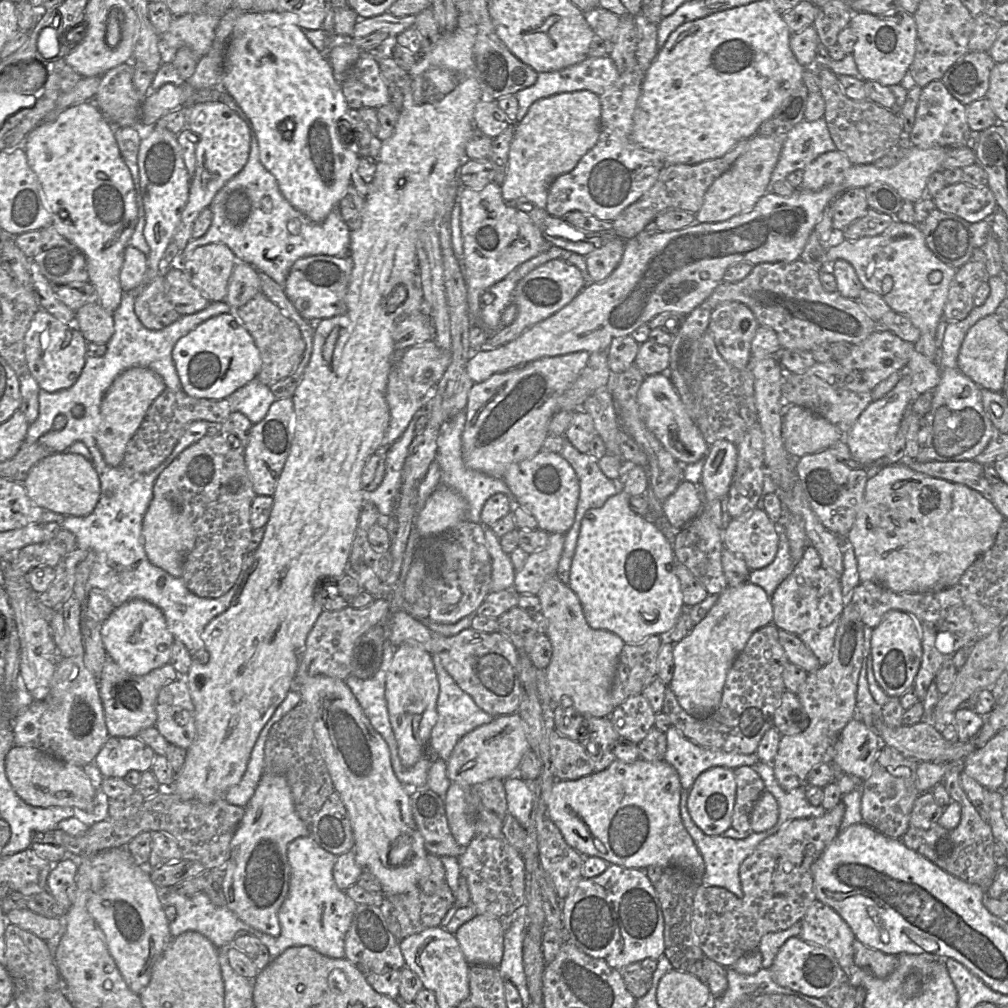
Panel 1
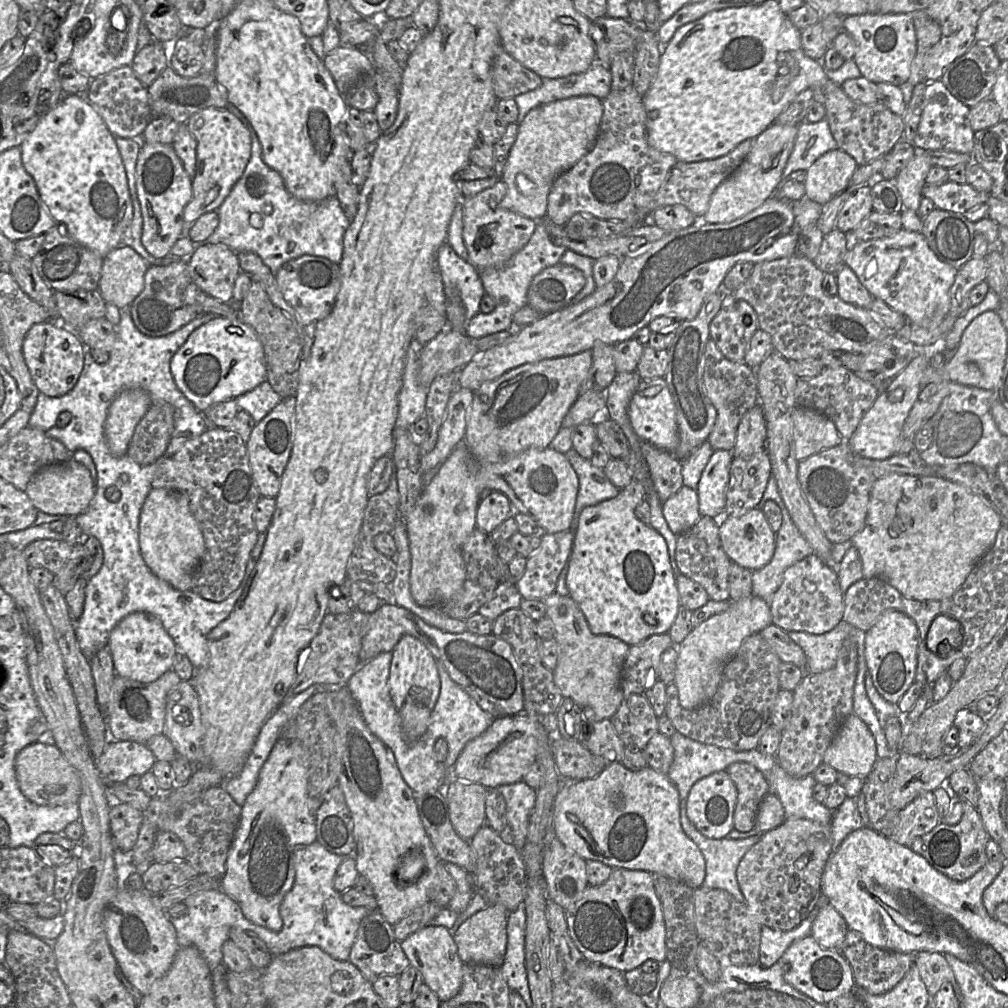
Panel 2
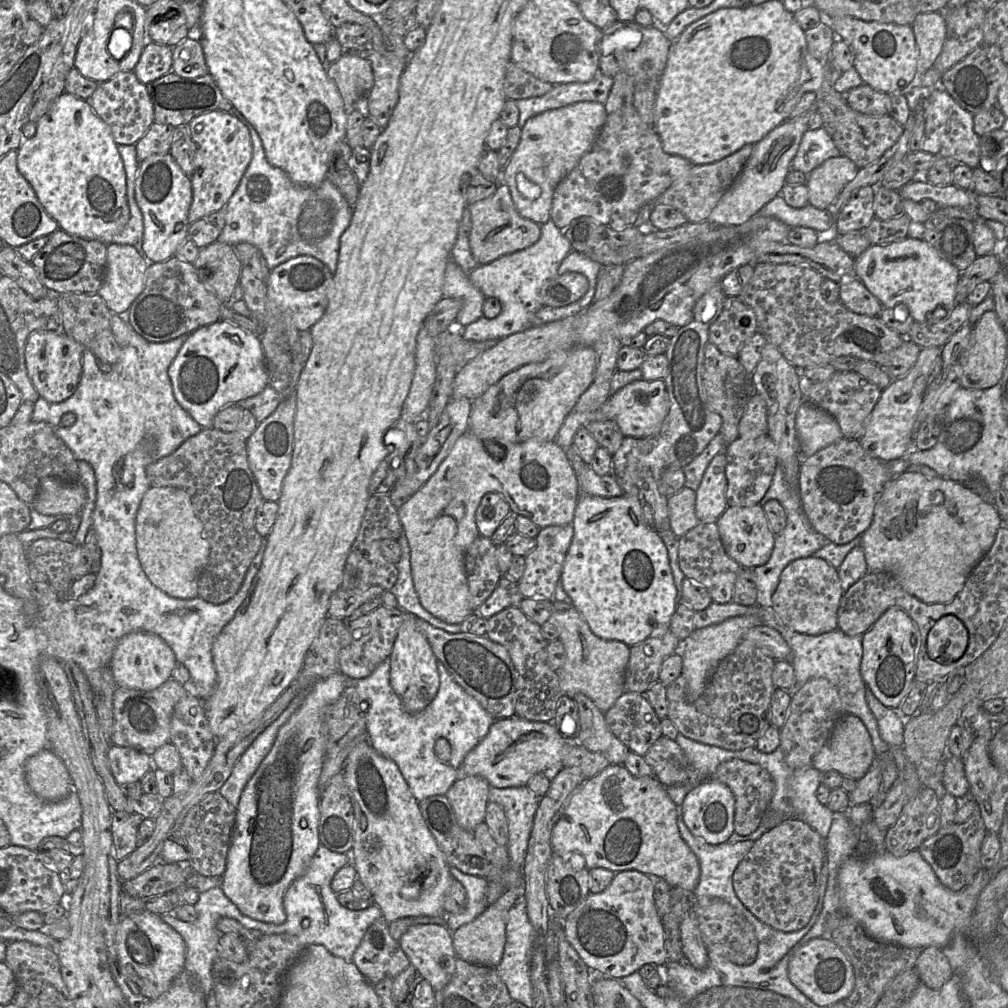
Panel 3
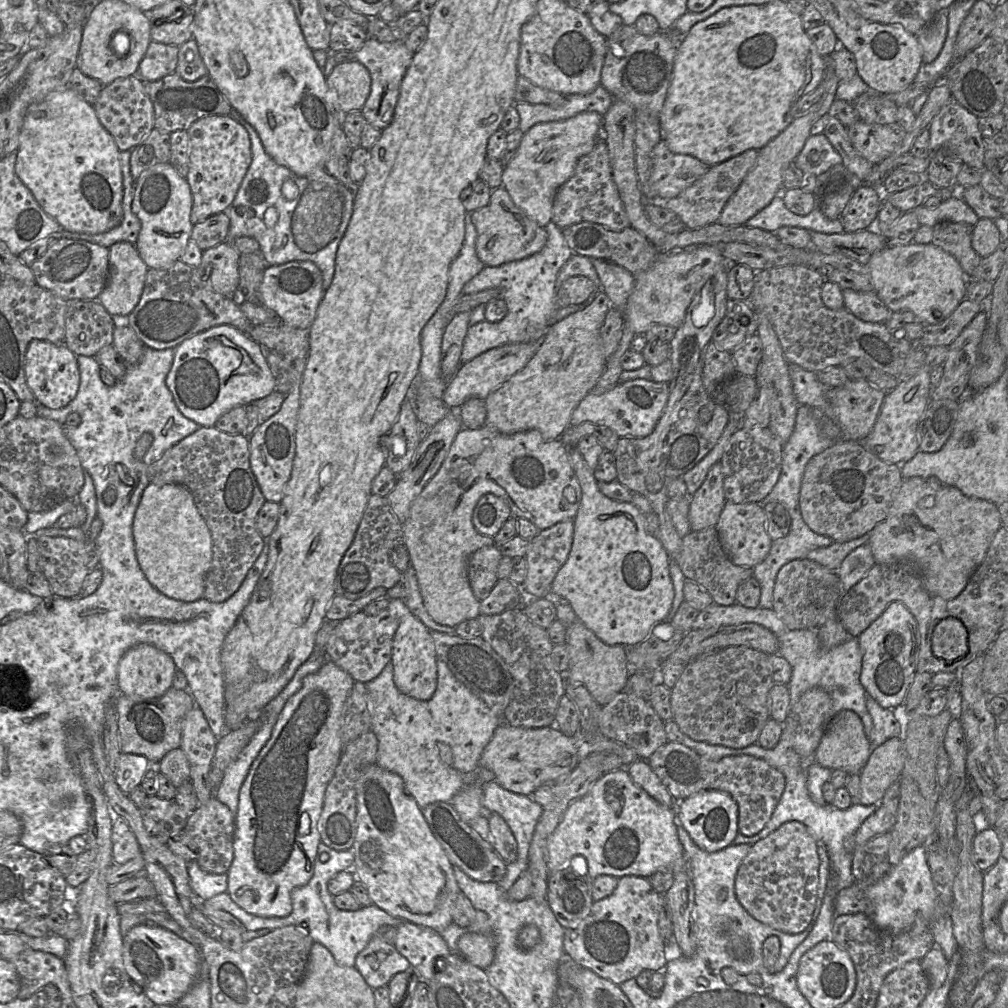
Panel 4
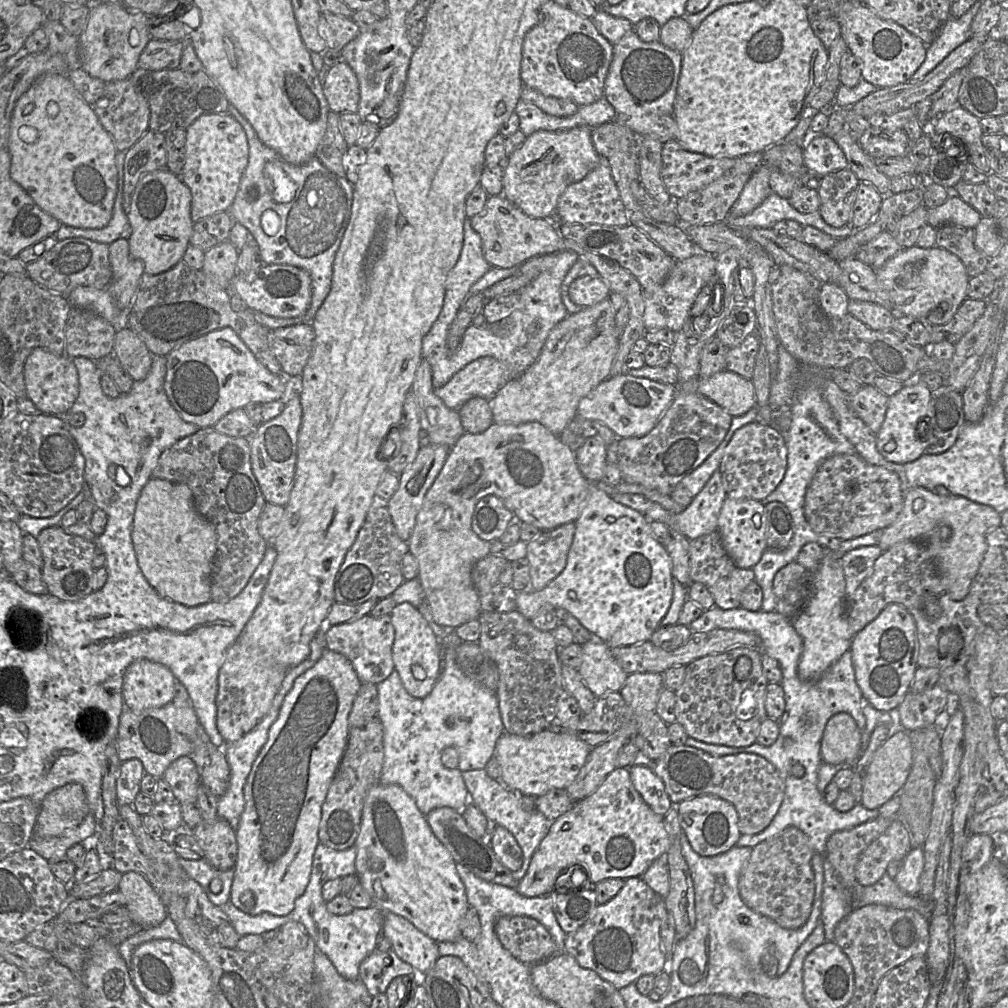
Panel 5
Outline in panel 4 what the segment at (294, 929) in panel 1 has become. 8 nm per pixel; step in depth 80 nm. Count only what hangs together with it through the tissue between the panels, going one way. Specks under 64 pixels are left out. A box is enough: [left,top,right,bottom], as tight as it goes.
[275,842,401,967]

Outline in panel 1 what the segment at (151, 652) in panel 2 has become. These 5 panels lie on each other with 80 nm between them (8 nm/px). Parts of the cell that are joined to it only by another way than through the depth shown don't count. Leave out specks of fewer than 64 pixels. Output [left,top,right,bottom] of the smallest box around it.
[101,599,174,676]

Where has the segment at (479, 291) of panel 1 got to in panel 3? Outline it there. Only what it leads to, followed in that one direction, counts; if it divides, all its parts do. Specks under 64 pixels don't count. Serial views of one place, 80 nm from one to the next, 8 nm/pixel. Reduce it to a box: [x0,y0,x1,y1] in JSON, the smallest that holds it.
[467,184,541,265]

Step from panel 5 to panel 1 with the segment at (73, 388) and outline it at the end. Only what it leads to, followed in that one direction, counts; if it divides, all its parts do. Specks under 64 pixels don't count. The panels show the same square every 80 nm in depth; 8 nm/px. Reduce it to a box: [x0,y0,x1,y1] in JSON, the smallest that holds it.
[24,308,87,393]

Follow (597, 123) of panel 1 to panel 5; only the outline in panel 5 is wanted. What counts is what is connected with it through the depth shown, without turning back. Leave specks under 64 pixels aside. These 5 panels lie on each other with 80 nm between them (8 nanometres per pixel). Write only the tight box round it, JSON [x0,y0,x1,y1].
[503,126,601,219]

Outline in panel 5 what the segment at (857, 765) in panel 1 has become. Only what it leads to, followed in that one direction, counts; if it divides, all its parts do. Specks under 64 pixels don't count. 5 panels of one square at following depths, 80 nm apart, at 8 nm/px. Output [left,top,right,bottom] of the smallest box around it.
[821,712,862,770]

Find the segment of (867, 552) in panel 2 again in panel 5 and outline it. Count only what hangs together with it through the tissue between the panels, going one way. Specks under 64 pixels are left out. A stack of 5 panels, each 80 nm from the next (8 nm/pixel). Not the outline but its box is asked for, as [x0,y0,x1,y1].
[878,487,1001,601]

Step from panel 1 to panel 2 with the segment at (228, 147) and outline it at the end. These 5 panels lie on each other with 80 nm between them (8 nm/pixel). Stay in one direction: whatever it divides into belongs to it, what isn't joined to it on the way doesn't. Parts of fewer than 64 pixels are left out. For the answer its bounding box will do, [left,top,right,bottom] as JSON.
[180,107,251,237]

